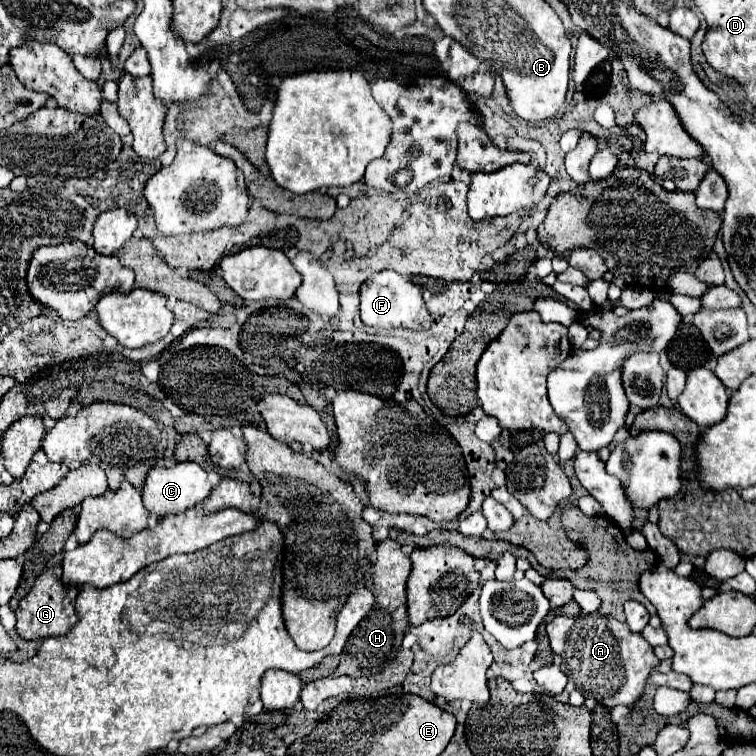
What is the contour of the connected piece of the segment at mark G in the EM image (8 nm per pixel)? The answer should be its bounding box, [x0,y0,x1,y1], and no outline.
[16,568,78,640]

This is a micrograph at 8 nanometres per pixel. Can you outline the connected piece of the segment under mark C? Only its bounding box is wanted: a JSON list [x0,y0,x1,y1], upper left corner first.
[142,462,212,518]

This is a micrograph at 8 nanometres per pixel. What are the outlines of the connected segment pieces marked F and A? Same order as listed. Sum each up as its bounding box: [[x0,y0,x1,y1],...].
[[360,270,430,330],[546,612,660,708]]

